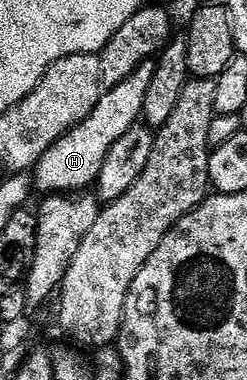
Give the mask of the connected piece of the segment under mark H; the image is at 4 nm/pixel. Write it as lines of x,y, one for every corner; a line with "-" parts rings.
152,60
143,62
138,69
131,71
123,83
105,89
99,103
87,119
83,119
71,131
67,131
48,151
39,158
35,166
35,185
42,194
79,193
88,190
96,182
99,171
103,171
103,159
107,151
115,147
116,141
131,127
142,120
143,99
147,96
147,87
155,76
155,64

